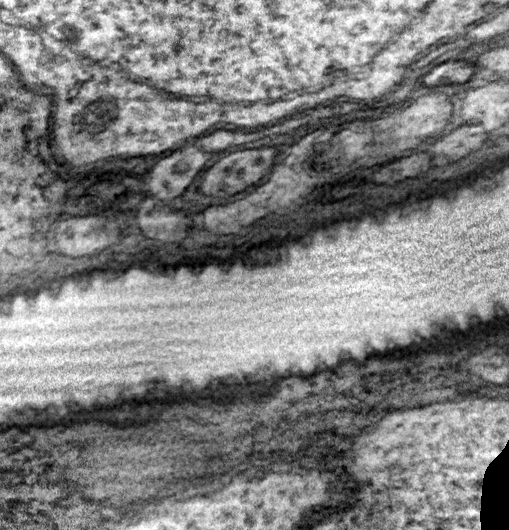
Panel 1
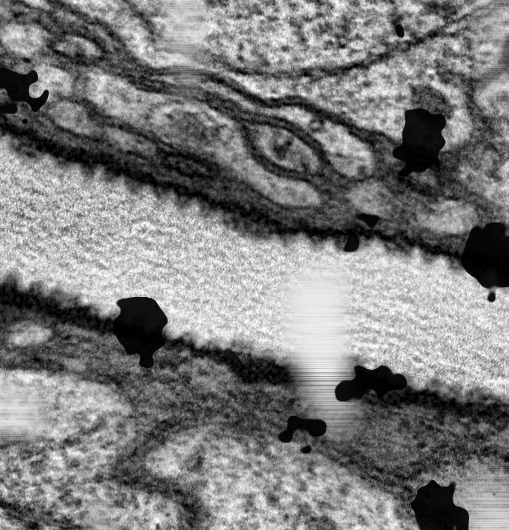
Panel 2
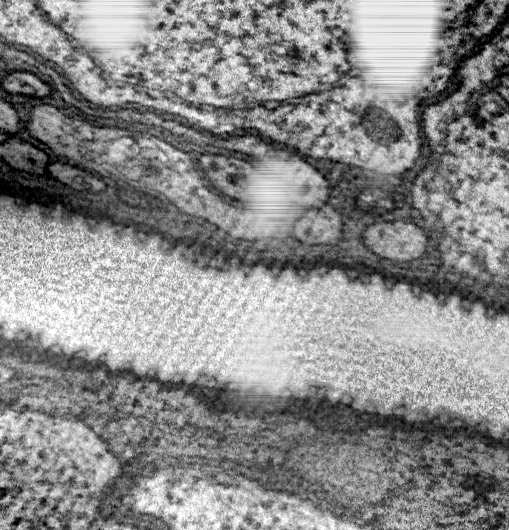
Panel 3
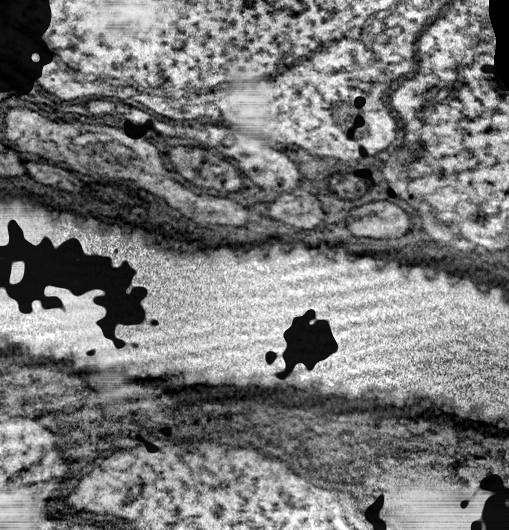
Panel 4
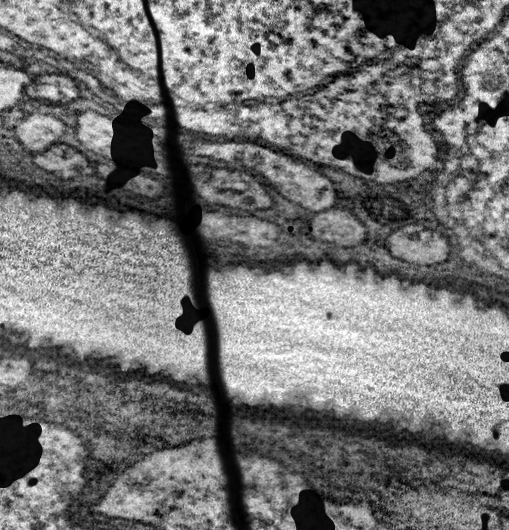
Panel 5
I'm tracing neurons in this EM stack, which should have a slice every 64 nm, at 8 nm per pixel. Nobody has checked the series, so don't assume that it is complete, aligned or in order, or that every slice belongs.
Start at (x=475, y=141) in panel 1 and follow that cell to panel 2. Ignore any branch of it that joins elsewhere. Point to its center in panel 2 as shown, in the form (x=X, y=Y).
(x=69, y=115)

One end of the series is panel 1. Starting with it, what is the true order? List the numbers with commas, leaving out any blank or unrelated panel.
1, 3, 2, 4, 5

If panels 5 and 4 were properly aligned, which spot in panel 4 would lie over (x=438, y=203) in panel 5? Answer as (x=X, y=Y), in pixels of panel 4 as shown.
(x=407, y=178)

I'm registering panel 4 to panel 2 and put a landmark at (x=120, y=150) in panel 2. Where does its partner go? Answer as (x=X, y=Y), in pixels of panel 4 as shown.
(x=37, y=184)

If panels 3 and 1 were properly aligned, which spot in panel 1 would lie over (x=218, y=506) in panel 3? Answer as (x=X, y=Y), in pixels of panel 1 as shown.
(x=257, y=500)

